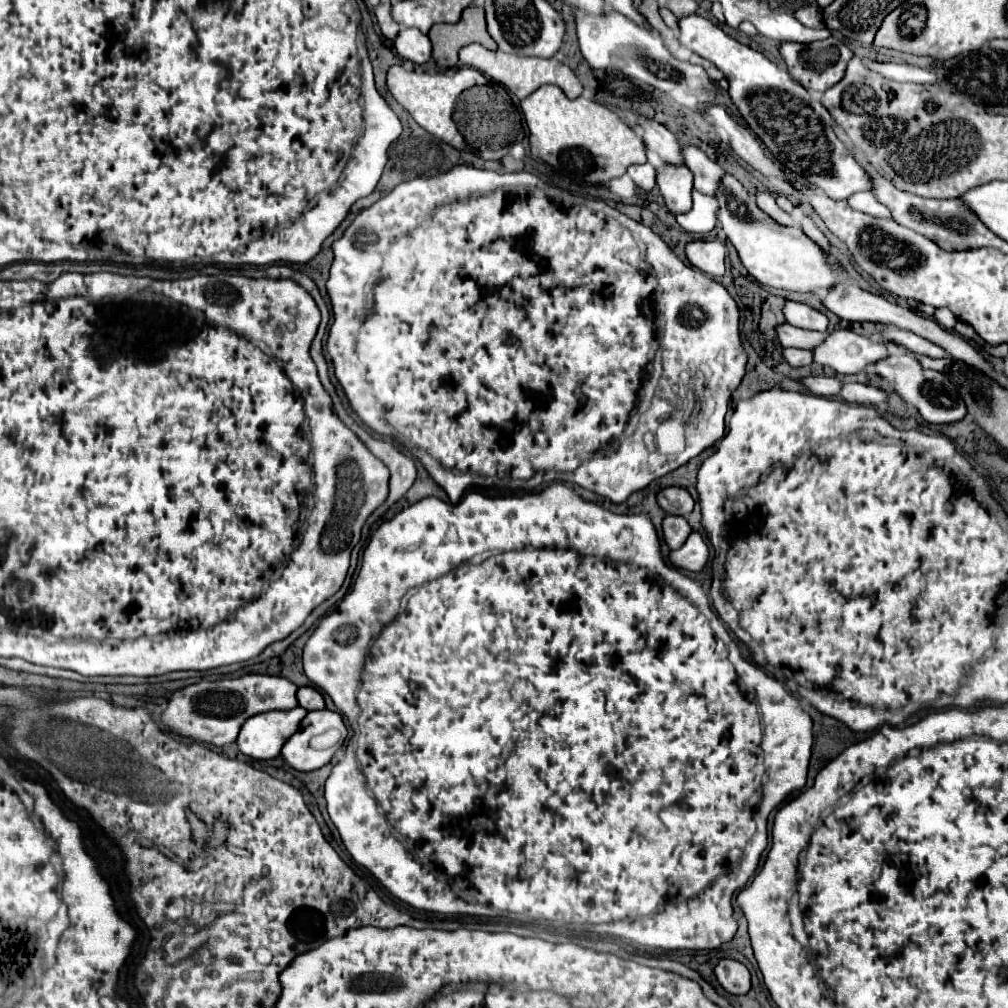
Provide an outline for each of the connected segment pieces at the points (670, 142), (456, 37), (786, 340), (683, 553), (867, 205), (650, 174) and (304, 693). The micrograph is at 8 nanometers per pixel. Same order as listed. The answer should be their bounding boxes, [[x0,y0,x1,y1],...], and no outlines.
[[637,117,685,165],[429,7,497,69],[777,323,825,349],[669,531,709,571],[847,191,891,217],[629,163,655,191],[297,687,323,711]]

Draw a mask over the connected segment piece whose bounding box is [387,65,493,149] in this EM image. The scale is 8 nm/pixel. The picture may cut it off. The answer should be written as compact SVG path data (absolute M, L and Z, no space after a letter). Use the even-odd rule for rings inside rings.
M393 65L387 71L387 87L393 93L393 97L409 111L409 115L431 135L435 135L437 139L441 139L443 143L455 147L455 149L463 149L465 147L465 139L459 133L459 129L455 127L451 115L455 109L455 99L465 91L471 89L475 85L493 85L481 71L473 69L473 67L457 67L457 69L449 69L443 73L417 73L417 71L405 71L401 65Z

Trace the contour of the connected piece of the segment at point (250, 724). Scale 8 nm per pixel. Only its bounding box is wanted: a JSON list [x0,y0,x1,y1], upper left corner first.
[237,705,307,759]

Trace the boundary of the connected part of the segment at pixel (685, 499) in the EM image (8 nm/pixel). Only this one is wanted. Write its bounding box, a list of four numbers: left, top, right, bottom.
[657,487,693,517]

